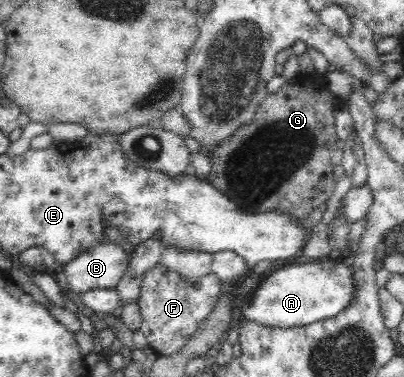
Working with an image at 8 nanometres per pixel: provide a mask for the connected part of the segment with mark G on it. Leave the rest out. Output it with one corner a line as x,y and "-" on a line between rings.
299,71
294,83
284,83
278,92
269,95
259,105
250,124
244,125
217,145
209,154
211,166
209,175
199,177
199,180
221,191
231,199
231,202
235,202
240,210
249,214
274,210
286,212
299,220
307,219
315,208
319,208
331,198
335,190
334,167
331,160
339,140
335,116
342,105
344,102
330,91
329,80
325,73

